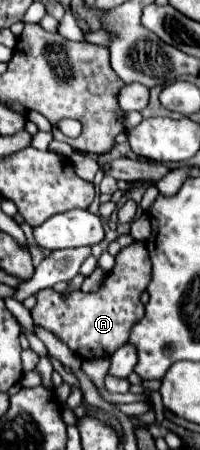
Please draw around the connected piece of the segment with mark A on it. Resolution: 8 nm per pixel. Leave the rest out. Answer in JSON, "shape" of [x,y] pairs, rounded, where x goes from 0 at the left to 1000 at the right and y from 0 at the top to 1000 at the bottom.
{"shape":[[[655,538],[605,551],[575,569],[575,591],[535,604],[505,640],[485,649],[355,649],[335,658],[275,649],[265,640],[215,640],[175,653],[185,676],[155,689],[175,720],[255,733],[305,760],[325,760],[355,782],[415,804],[505,800],[555,791],[605,764],[645,756],[645,738],[685,711],[715,702],[715,676],[695,667],[705,649],[735,640],[755,613],[745,560],[715,538]]]}

